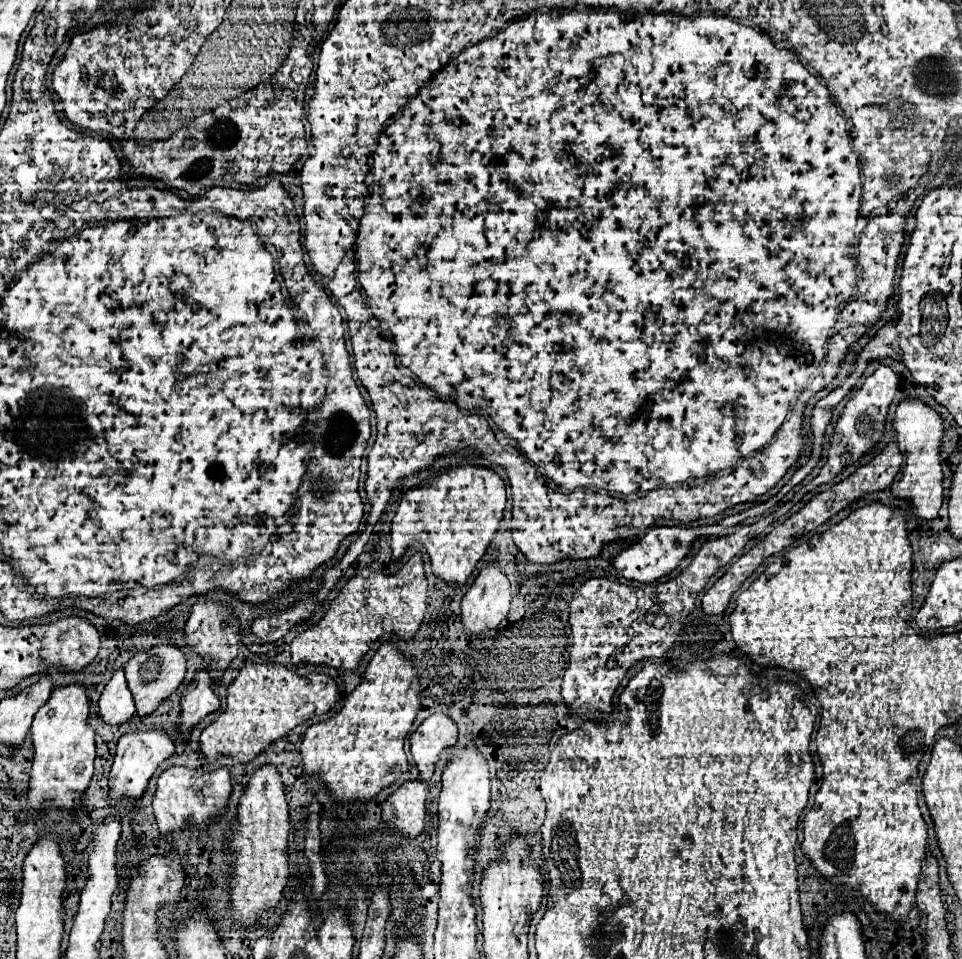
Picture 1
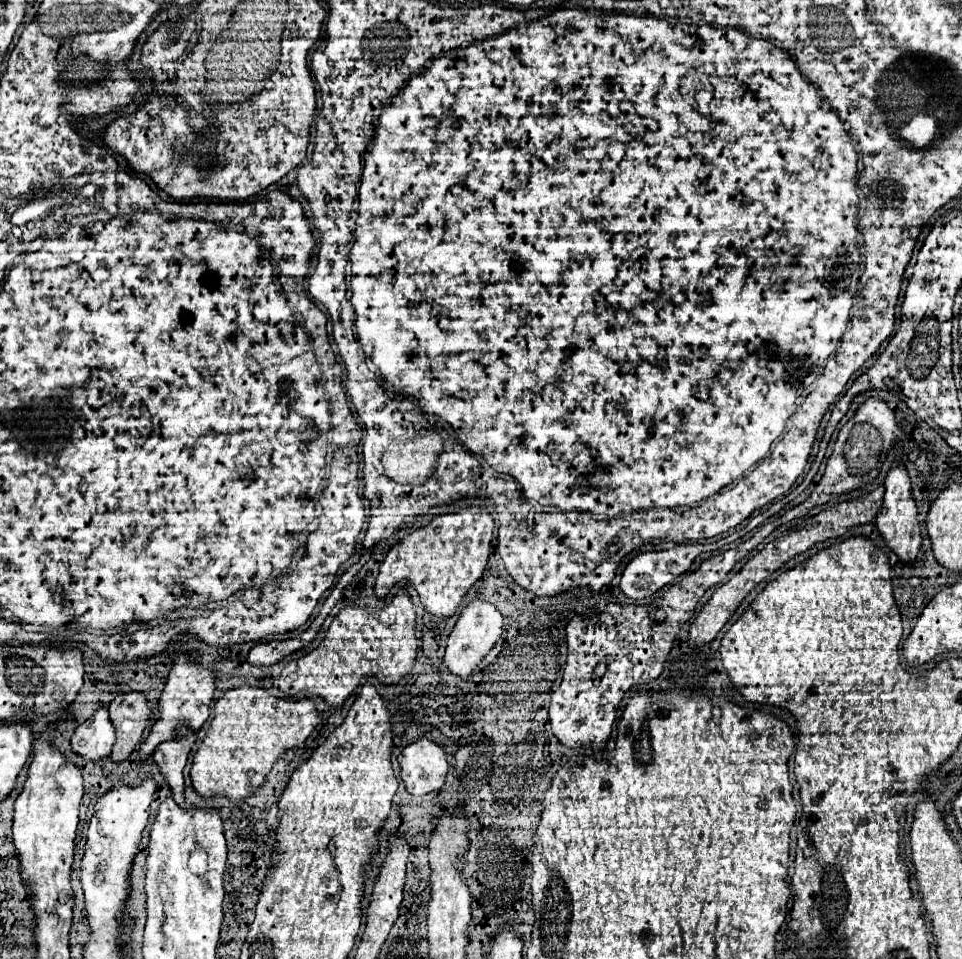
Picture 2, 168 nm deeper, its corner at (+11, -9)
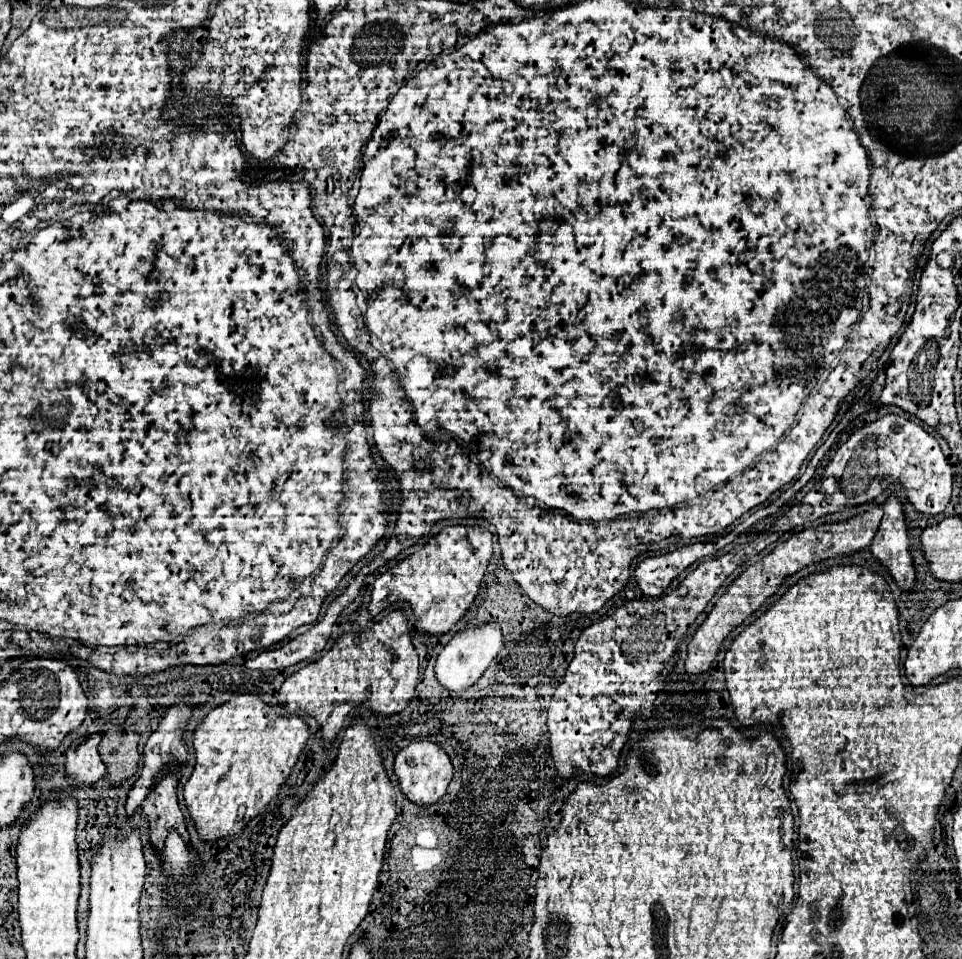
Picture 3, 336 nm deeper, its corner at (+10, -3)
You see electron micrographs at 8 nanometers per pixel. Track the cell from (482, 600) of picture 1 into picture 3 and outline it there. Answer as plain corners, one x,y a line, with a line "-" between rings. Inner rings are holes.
486,623
480,627
468,625
464,631
454,635
450,639
450,643
440,651
440,655
436,659
436,667
434,667
438,683
454,693
462,693
462,691
470,689
484,675
484,671
488,669
492,659
498,655
502,645
504,645
502,633
496,623

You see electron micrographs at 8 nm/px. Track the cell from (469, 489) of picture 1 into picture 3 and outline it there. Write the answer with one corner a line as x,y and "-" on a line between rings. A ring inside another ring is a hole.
450,525
428,541
418,553
394,565
374,583
368,611
376,617
392,603
406,601
416,617
416,629
428,635
446,635
472,607
488,561
492,557
492,535
480,527

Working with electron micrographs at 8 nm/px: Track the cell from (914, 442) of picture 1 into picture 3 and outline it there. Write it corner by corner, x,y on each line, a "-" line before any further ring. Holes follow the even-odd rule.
890,497
884,503
884,517
870,545
870,551
874,559
888,569
888,573
902,591
912,589
914,565
908,551
908,531
904,523
902,505
896,497

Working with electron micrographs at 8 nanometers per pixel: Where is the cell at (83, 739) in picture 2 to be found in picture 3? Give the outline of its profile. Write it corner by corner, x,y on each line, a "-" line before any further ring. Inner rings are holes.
100,735
86,737
80,745
72,745
66,753
66,777
70,779
70,789
94,787
96,779
102,779
106,767
98,755

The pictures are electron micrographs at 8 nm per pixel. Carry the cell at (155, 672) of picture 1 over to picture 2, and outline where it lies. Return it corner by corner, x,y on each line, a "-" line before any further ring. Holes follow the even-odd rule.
143,691
115,693
115,699
109,705
109,717
117,731
117,741
111,751
111,761
125,761
139,745
145,727
153,725
151,707

